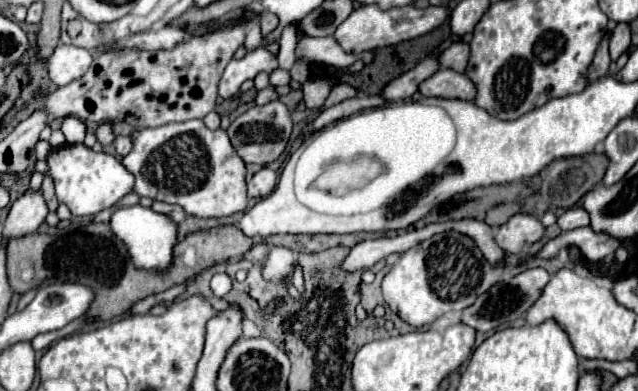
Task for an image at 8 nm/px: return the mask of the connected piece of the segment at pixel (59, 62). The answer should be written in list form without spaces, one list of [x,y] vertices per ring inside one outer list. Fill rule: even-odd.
[[[59,44],[53,52],[53,56],[47,60],[49,78],[57,86],[65,86],[65,84],[77,80],[79,76],[83,76],[87,72],[87,68],[91,66],[91,62],[93,62],[93,54],[89,50]]]

